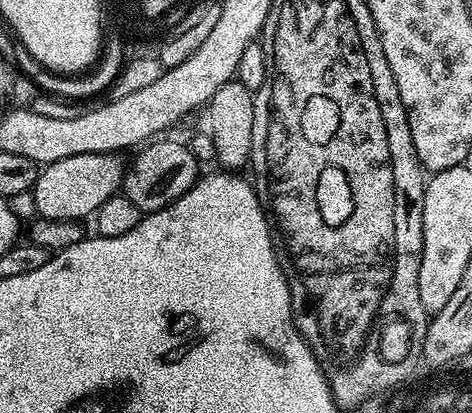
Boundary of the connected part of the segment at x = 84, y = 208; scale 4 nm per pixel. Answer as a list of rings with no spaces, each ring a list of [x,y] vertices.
[[[86,153],[70,155],[43,166],[36,174],[36,184],[30,190],[30,198],[36,204],[36,213],[46,219],[77,221],[91,218],[107,197],[117,196],[124,180],[125,158],[113,153]]]

